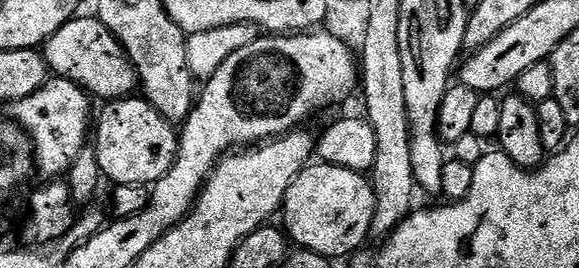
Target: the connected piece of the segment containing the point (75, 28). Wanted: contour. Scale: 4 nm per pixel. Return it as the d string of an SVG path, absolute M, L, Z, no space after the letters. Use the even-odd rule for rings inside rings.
M75 17L69 19L52 37L44 44L44 58L47 68L57 78L67 79L86 89L86 94L95 100L113 101L125 99L130 91L139 86L138 74L126 56L126 50L120 45L105 25L96 17L82 19ZM98 98L98 99L97 99Z

